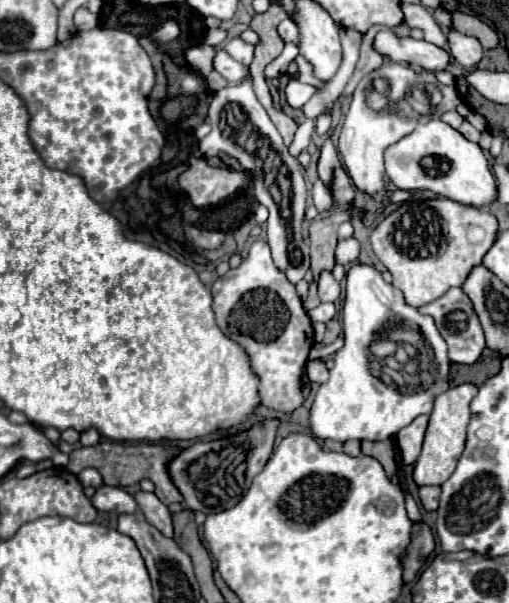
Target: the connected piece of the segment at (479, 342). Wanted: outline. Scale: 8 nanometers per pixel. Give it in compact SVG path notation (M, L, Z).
M449 289L443 297L439 297L433 303L427 303L419 309L425 315L431 315L435 319L435 325L441 333L441 337L447 341L449 347L449 359L453 363L475 363L481 357L481 351L485 349L485 335L483 335L483 327L479 323L479 317L469 301L469 297L459 289Z

